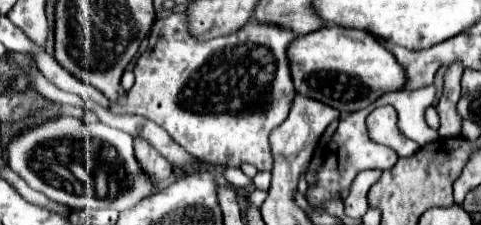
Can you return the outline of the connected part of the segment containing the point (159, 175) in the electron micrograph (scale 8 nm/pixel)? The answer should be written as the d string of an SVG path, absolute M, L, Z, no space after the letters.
M136 137L134 139L134 149L136 149L136 159L140 161L142 169L156 181L156 183L166 183L172 175L172 163L168 163L168 159L164 159L160 155L160 151L156 151L156 147L152 147L146 139Z

